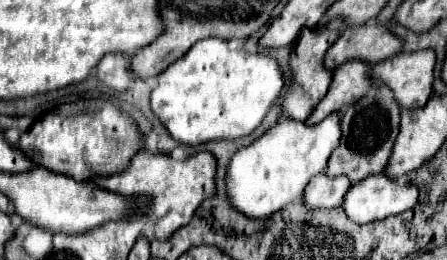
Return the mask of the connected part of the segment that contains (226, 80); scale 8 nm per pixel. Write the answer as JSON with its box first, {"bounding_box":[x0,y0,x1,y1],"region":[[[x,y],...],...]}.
{"bounding_box":[150,39,284,145],"region":[[[206,39],[192,45],[182,59],[178,59],[166,71],[162,71],[162,75],[158,75],[158,85],[150,95],[150,107],[174,141],[182,145],[200,145],[214,139],[236,139],[250,135],[262,123],[268,109],[276,103],[282,87],[284,79],[272,57],[262,53],[252,55],[240,47],[230,51],[228,41]]]}

